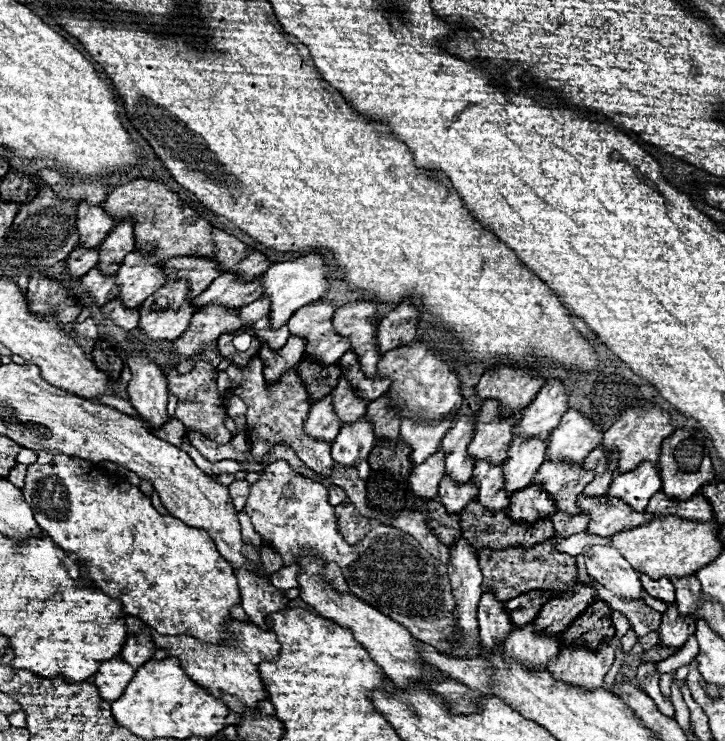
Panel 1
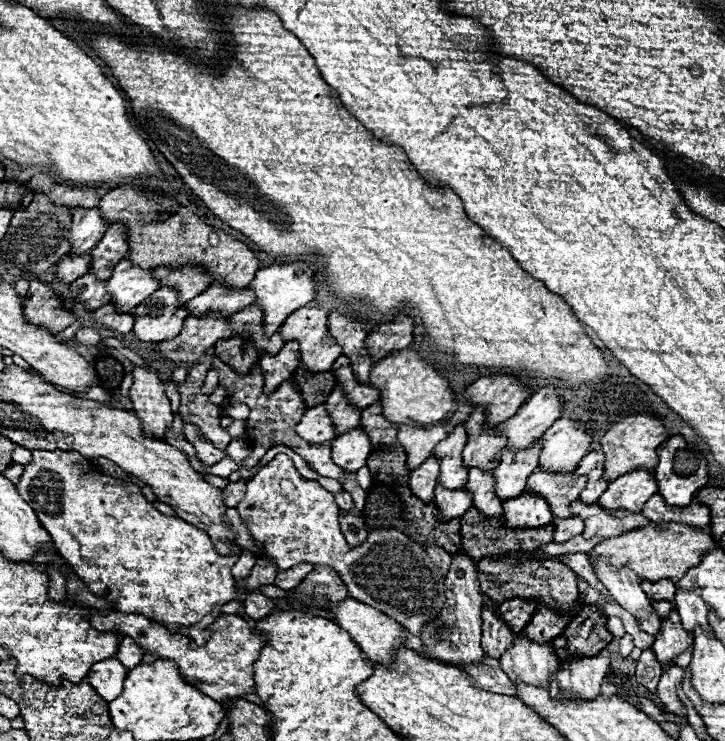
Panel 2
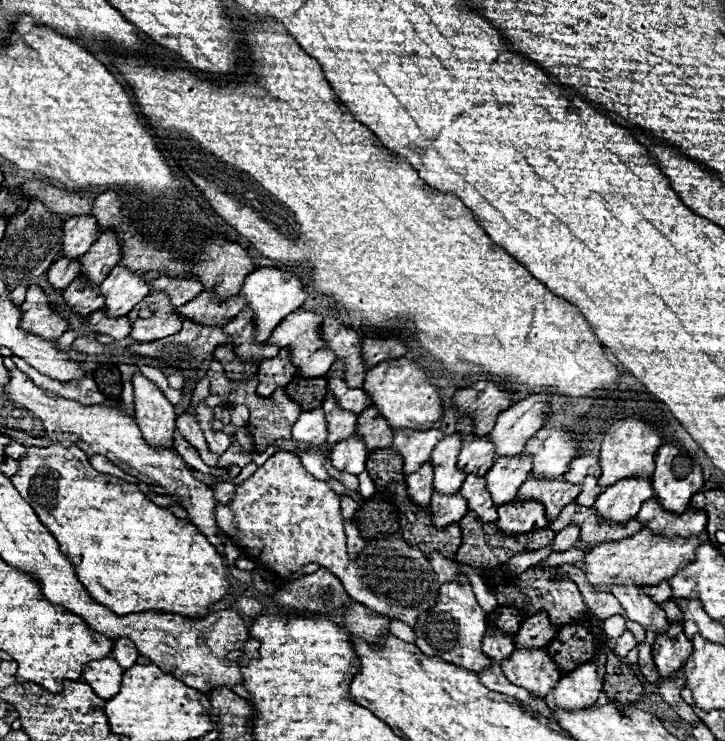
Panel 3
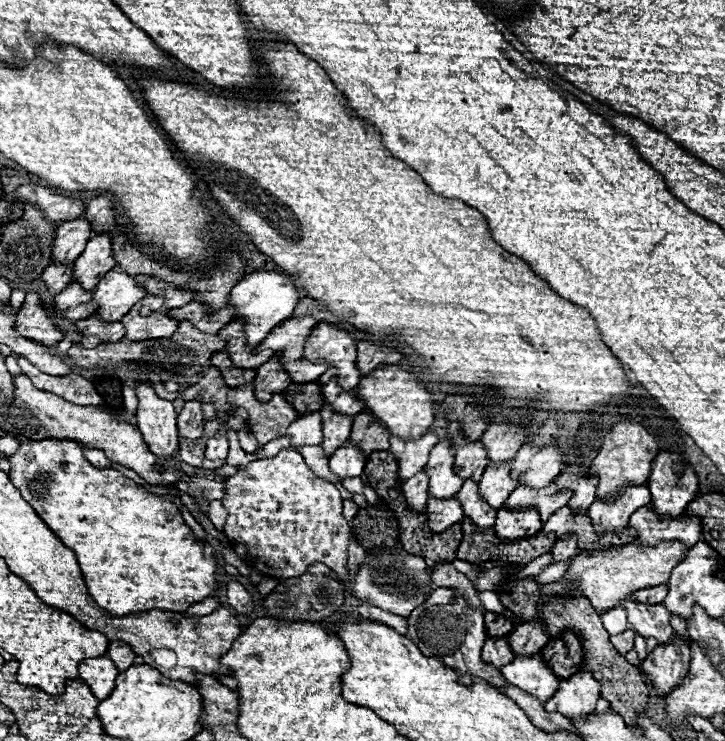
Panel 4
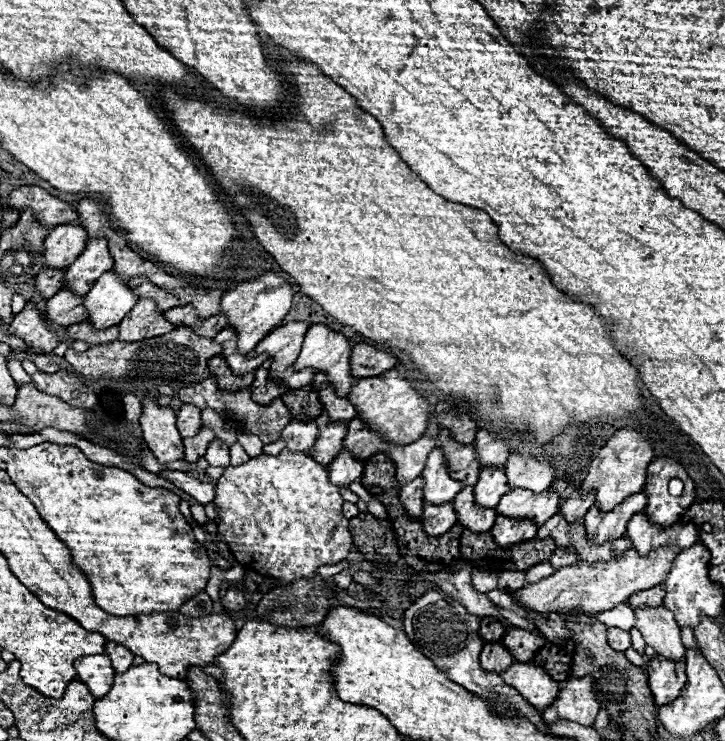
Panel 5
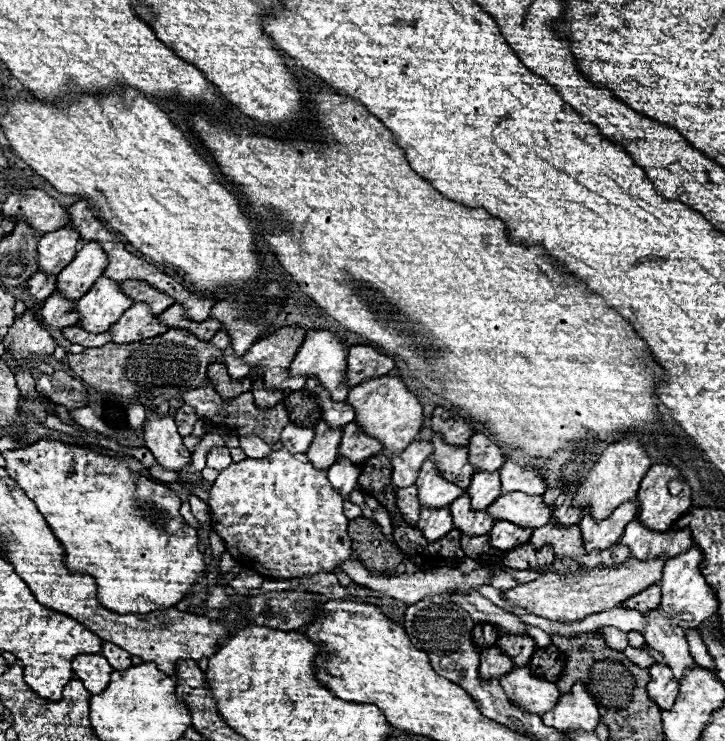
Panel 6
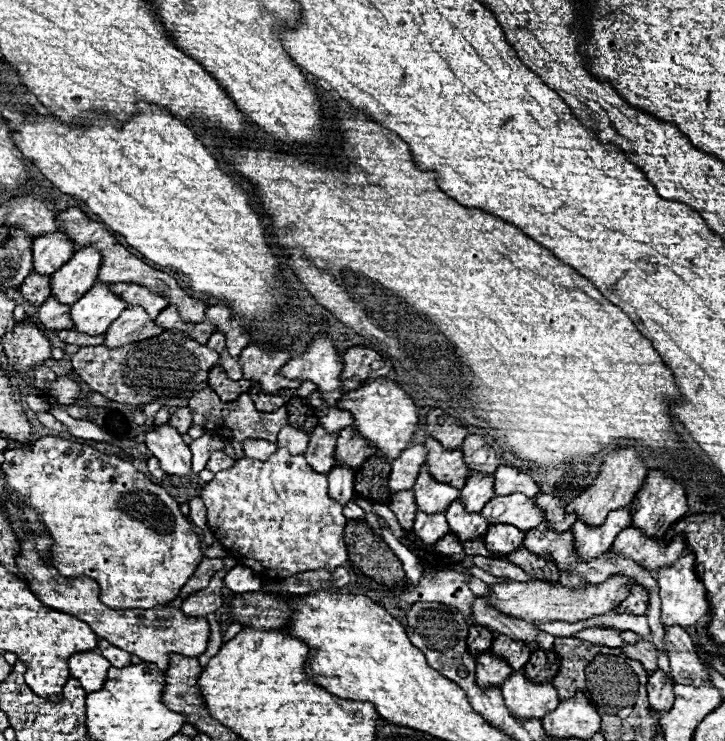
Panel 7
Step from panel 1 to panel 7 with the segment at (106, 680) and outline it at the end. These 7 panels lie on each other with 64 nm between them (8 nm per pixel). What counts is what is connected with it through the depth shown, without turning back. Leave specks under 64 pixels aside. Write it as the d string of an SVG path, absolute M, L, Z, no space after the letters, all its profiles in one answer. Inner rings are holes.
M82 652L76 656L70 656L68 660L72 678L82 682L82 688L86 692L96 692L104 686L106 674L108 674L108 660L104 660L104 656L96 654L96 652Z

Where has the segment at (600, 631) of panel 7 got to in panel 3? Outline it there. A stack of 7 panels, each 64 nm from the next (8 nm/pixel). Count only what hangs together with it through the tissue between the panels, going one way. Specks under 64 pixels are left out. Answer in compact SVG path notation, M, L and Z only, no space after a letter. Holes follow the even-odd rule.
M624 632L624 634L616 640L616 654L618 654L618 656L626 656L634 646L636 646L634 636L632 636L630 632Z

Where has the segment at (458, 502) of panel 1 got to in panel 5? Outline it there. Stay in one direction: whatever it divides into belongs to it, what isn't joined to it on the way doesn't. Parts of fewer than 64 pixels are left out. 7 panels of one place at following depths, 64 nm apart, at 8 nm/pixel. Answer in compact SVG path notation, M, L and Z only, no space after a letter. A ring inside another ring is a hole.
M424 504L422 524L424 524L424 530L428 532L428 536L442 536L442 534L448 532L456 522L458 522L458 512L454 512L454 504Z

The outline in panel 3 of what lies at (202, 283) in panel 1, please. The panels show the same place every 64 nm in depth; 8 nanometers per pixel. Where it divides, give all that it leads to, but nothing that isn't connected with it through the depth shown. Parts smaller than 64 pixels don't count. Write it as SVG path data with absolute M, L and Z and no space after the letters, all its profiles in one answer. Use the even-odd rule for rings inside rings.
M158 276L154 280L150 280L152 290L160 290L160 292L168 292L172 306L184 306L186 302L190 302L194 296L198 296L202 292L202 284L196 278L184 276L180 280L170 278L170 276Z

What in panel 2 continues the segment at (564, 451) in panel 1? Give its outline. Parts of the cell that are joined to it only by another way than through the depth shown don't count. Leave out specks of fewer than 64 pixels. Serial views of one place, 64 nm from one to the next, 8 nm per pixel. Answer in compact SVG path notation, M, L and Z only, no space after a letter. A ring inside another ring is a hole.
M568 416L556 420L552 428L540 438L542 452L540 452L540 468L550 470L550 472L574 472L576 464L582 460L582 456L590 450L592 446L592 434L586 432L586 426L578 420L572 420Z

